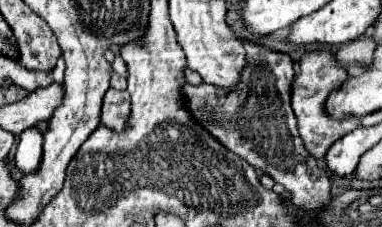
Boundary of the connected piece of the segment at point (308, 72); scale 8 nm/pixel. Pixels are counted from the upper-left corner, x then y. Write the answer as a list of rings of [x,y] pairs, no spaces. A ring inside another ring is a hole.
[[[329,49],[305,51],[299,59],[299,65],[301,65],[299,75],[295,75],[293,89],[291,89],[291,107],[293,107],[293,113],[297,117],[297,127],[299,127],[303,143],[305,143],[305,149],[309,149],[309,155],[317,157],[317,161],[323,163],[325,153],[329,151],[329,147],[335,141],[339,141],[345,133],[359,127],[361,119],[359,117],[335,119],[325,109],[325,101],[329,99],[329,93],[337,91],[343,85],[343,81],[349,77],[347,69],[337,61],[335,53],[331,53]]]

